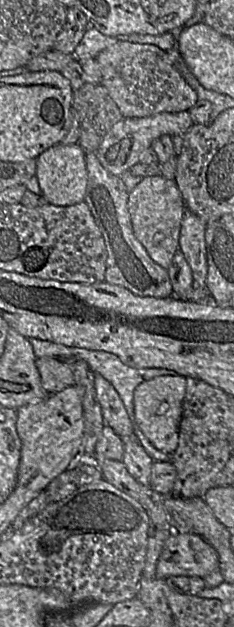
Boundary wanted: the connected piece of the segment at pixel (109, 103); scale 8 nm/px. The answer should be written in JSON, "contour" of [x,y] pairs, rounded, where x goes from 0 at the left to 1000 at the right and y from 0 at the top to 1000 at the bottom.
{"contour":[[[325,93],[261,116],[299,129],[303,140],[316,145],[312,172],[342,188],[342,222],[333,230],[363,242],[410,244],[453,212],[530,187],[444,137],[368,131],[368,118]]]}

